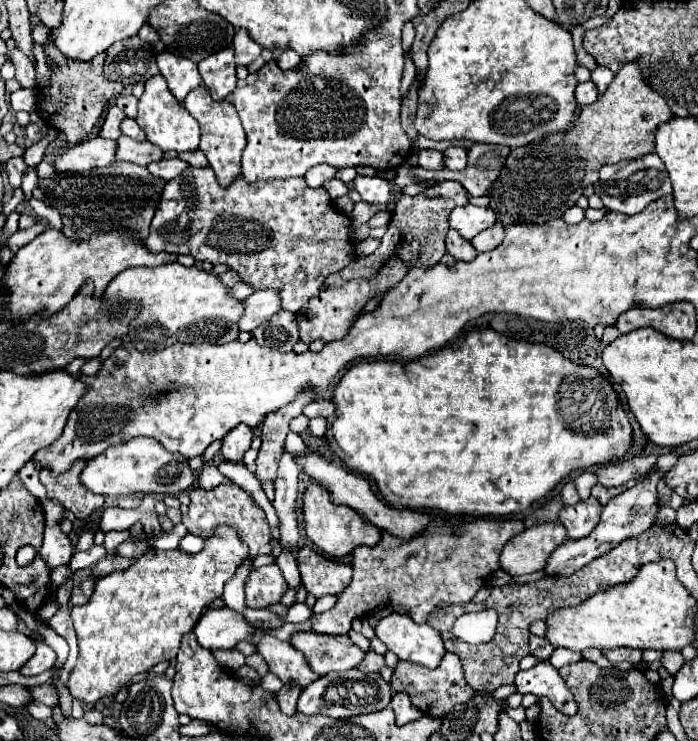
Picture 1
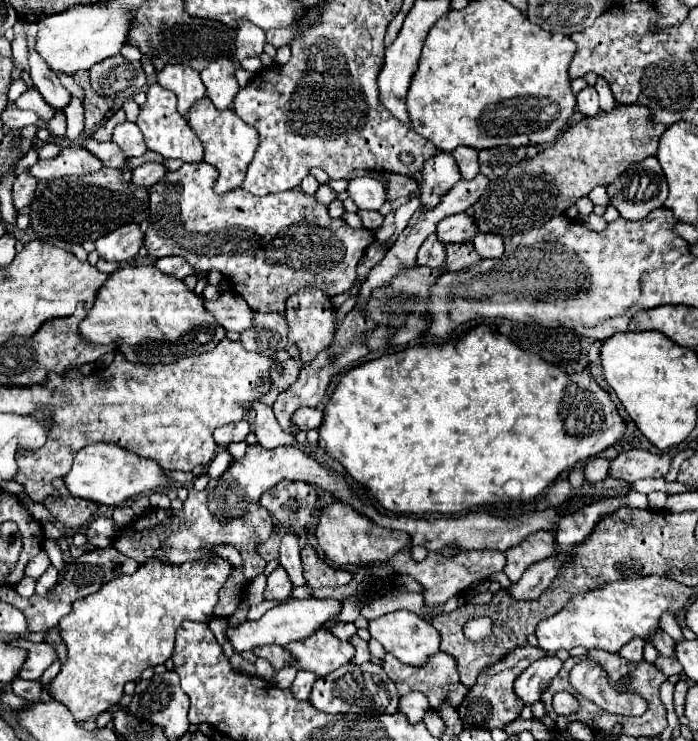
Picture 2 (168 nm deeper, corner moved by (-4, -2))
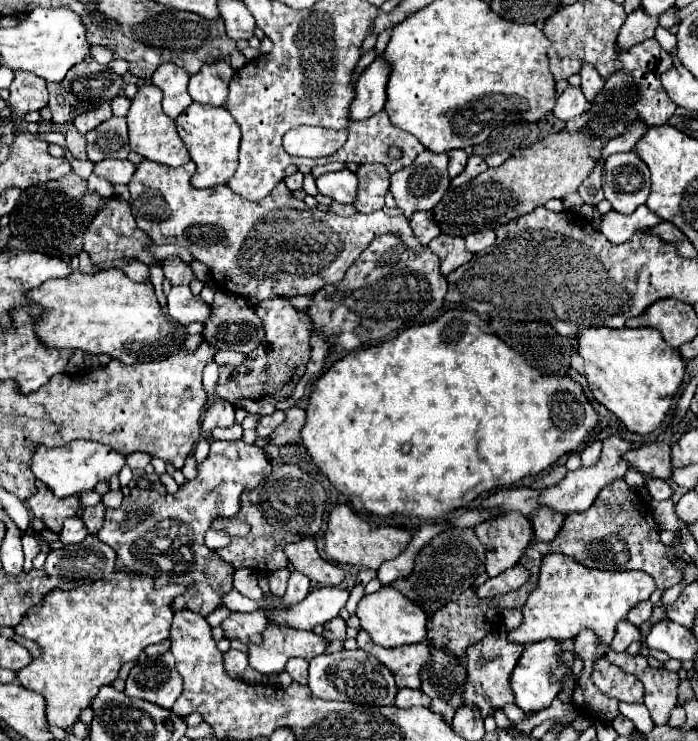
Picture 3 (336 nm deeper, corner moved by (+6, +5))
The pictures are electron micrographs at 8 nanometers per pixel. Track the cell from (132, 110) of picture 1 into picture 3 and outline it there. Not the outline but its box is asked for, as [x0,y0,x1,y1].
[110,94,130,116]

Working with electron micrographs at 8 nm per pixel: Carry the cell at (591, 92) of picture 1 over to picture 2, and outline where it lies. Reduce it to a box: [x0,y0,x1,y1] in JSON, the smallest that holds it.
[576,87,600,117]

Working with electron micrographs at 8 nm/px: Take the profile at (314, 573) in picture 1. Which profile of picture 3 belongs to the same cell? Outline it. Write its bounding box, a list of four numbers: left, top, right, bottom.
[284,538,344,586]

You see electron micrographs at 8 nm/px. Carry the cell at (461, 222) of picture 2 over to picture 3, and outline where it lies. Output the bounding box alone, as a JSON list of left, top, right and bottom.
[410,212,442,246]

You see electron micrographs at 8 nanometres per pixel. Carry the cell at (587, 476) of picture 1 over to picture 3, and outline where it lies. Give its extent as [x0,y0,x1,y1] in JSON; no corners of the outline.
[582,440,602,466]

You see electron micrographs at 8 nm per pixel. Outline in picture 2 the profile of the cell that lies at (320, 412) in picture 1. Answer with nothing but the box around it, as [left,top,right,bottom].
[292,407,324,431]

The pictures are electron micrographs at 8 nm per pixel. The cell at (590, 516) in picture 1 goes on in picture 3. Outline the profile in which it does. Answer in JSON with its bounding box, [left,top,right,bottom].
[532,508,564,542]

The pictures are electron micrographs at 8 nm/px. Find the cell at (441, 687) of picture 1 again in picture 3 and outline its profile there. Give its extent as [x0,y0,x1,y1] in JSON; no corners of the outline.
[356,630,432,688]

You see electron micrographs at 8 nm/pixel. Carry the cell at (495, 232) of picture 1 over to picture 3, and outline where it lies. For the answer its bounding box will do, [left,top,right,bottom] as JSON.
[466,230,496,252]

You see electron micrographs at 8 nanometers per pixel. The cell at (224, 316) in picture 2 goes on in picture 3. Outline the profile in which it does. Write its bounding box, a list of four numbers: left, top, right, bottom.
[168,286,212,326]

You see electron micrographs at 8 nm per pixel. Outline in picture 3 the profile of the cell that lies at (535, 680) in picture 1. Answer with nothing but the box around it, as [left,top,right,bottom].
[510,640,562,712]

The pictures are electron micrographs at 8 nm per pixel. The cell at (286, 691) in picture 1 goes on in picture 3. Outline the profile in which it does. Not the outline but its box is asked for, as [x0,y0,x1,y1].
[286,658,308,684]

